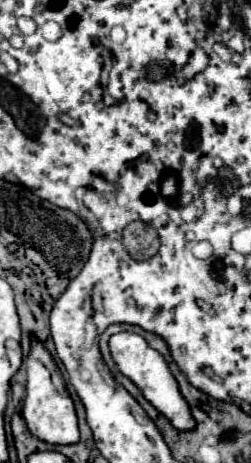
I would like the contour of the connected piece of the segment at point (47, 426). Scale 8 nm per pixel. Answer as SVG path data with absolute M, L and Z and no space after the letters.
M32 340L28 360L26 360L26 370L28 370L28 386L26 386L26 398L22 406L22 416L28 424L28 430L48 442L48 444L74 444L78 442L78 422L76 422L76 412L72 398L66 392L62 374L50 356L50 352L42 346L42 342Z

